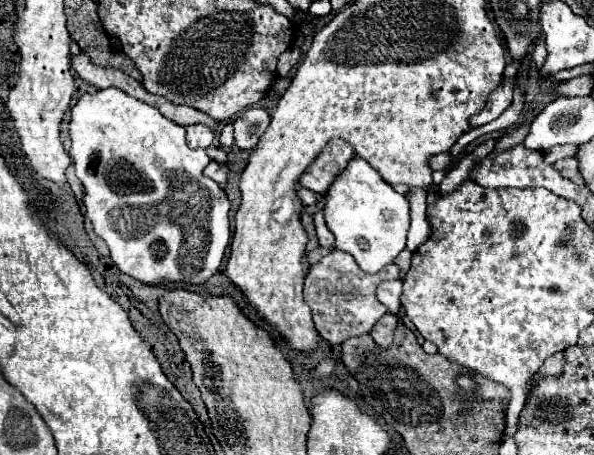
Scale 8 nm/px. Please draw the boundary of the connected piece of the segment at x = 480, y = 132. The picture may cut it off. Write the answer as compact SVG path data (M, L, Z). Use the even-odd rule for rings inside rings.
M518 87L513 88L513 102L502 113L502 115L493 120L492 122L485 124L484 126L470 130L462 135L457 143L451 148L449 154L452 162L456 162L457 157L463 151L468 144L470 144L476 138L489 134L501 129L508 129L514 123L517 124L521 120L521 113L524 107L524 93Z

